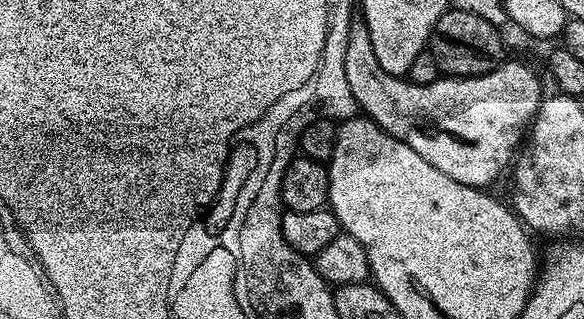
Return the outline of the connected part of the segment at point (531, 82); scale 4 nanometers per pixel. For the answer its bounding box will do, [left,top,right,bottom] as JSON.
[345,20,541,188]

